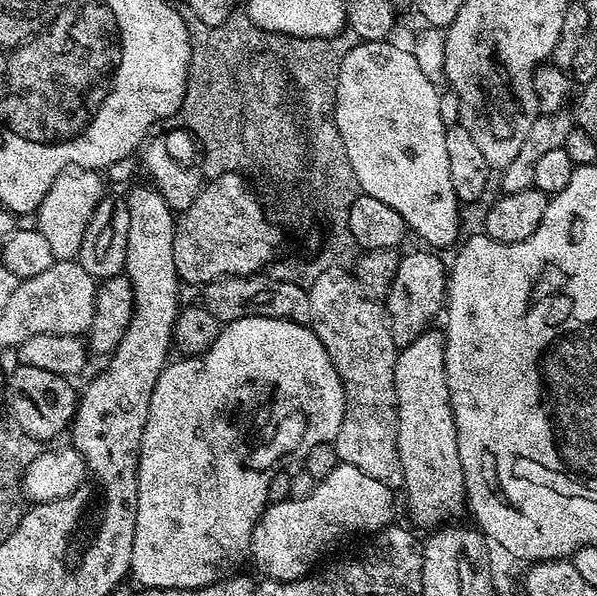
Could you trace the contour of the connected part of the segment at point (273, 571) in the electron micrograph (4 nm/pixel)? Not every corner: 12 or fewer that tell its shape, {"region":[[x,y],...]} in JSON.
{"region":[[338,462],[266,507],[251,560],[300,580],[321,551],[394,523],[394,489]]}

